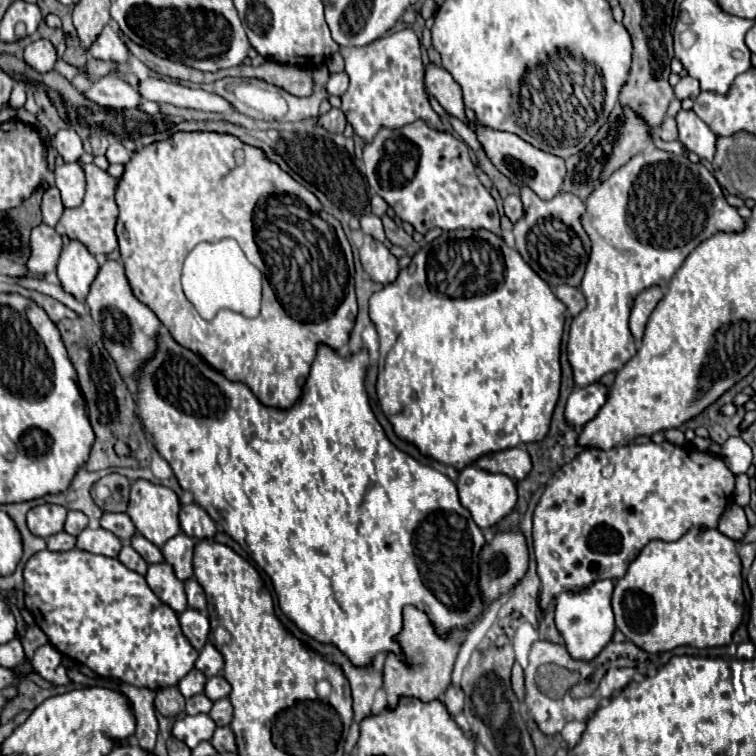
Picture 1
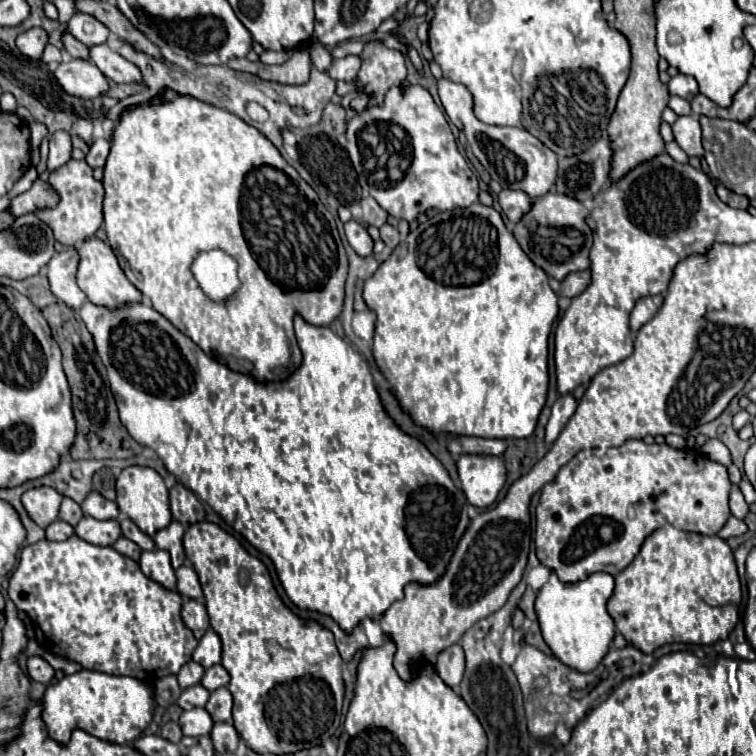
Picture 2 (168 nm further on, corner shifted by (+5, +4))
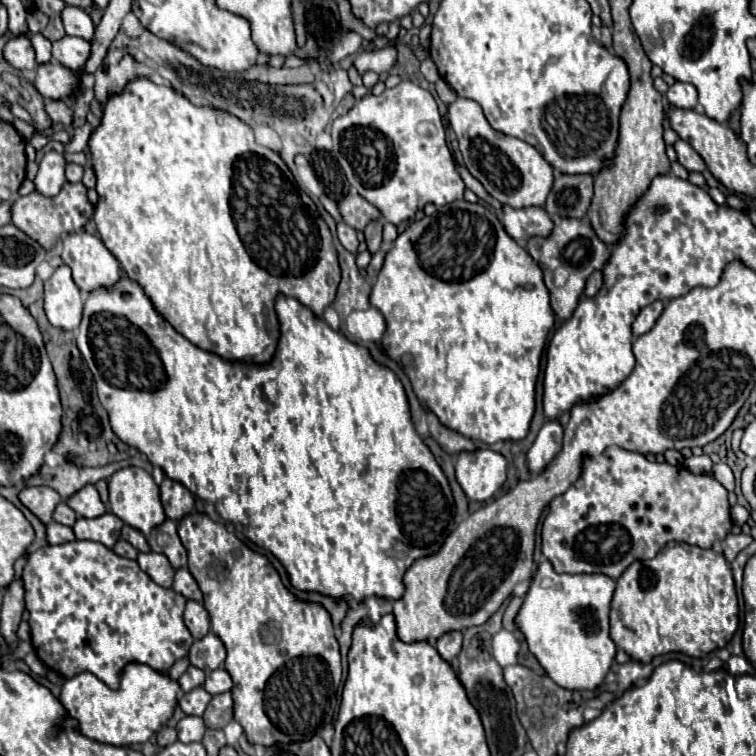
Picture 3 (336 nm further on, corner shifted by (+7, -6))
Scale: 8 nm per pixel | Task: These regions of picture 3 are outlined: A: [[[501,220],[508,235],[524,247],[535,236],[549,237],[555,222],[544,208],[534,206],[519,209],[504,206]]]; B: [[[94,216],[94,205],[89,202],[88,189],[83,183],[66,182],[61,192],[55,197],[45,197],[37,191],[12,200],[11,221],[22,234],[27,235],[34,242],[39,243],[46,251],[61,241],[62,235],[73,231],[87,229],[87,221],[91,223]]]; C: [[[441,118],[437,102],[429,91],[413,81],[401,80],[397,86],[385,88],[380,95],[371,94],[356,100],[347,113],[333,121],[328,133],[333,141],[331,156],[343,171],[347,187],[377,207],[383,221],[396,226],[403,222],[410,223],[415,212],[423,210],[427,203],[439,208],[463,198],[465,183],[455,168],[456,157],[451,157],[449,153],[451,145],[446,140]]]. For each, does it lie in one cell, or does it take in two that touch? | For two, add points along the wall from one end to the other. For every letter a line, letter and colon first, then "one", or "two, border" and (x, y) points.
A: one
B: one
C: one

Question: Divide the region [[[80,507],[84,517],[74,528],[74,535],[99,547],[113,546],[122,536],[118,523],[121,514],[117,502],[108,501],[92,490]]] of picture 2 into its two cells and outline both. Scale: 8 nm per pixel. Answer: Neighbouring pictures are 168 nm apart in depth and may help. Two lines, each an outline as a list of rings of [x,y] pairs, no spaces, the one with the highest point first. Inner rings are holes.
[[[94,490],[86,497],[86,501],[80,504],[80,507],[84,516],[93,517],[98,521],[118,520],[121,517],[117,502],[108,501]]]
[[[84,516],[74,528],[74,535],[92,545],[111,547],[122,536],[122,531],[118,520],[98,521],[93,517]]]

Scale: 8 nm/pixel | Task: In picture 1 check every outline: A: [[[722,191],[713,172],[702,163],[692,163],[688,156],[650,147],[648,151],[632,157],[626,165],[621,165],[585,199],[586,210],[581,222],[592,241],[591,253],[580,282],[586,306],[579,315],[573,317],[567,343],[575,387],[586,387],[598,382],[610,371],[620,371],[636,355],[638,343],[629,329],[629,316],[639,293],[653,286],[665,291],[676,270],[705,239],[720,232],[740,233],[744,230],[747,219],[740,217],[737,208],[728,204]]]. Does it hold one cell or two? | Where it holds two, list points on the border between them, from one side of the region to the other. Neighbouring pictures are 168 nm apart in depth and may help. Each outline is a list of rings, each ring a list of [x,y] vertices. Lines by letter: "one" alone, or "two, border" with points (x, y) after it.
A: one

